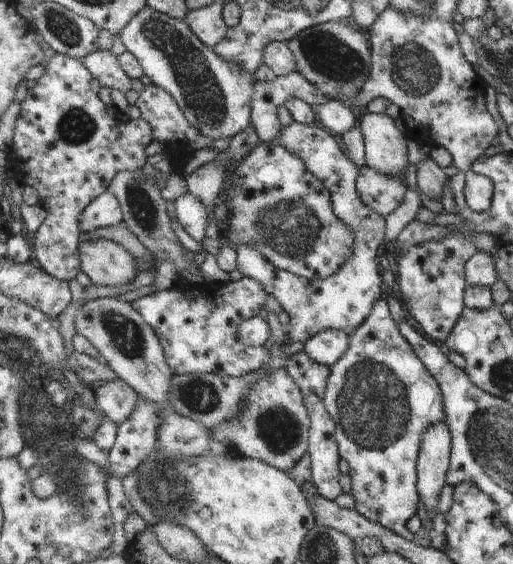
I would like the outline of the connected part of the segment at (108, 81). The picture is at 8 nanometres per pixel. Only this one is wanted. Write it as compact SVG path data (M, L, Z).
M96 49L82 61L103 87L117 88L123 94L132 90L132 77L123 69L118 57L112 52Z

